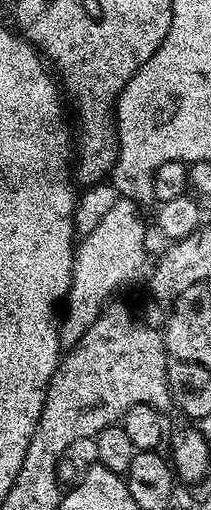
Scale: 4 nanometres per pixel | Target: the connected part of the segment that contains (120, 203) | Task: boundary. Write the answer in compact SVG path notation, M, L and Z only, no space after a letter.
M117 198L102 221L90 227L87 235L75 244L70 289L58 319L61 348L73 347L82 333L86 333L86 329L90 329L90 325L94 325L105 307L109 306L111 299L108 298L139 273L144 263L144 246L148 243L148 231L144 228L140 211L141 204L133 199Z

